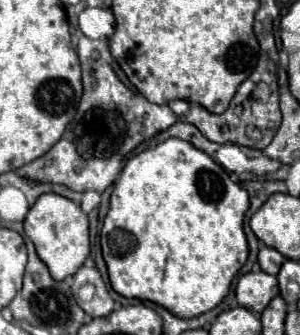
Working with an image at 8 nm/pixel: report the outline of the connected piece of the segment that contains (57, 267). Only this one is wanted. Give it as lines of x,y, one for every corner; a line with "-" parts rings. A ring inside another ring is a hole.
41,195
25,217
25,235
33,241
39,259
47,265
53,279
63,281
77,273
89,257
89,221
71,199
61,195

